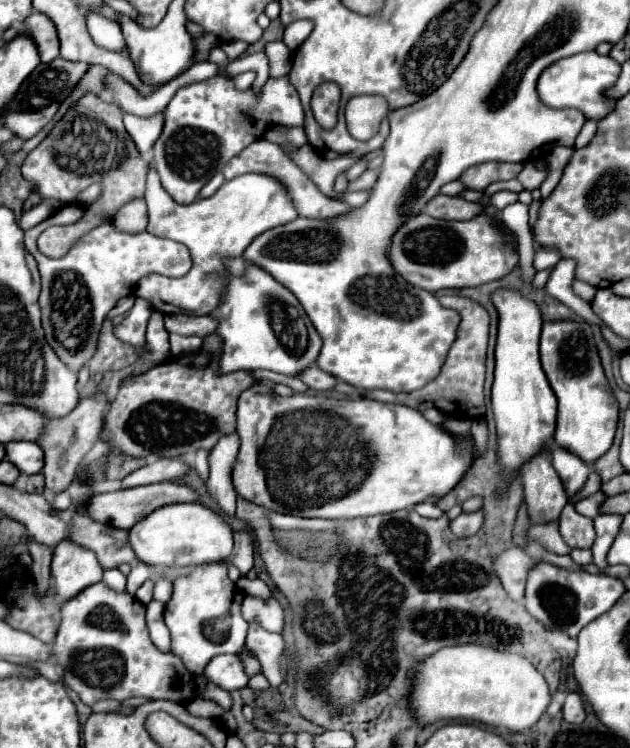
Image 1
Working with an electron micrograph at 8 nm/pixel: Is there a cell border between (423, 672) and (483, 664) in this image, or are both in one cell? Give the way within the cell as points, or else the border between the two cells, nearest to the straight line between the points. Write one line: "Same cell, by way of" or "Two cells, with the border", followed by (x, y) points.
Same cell, by way of (453, 666)

